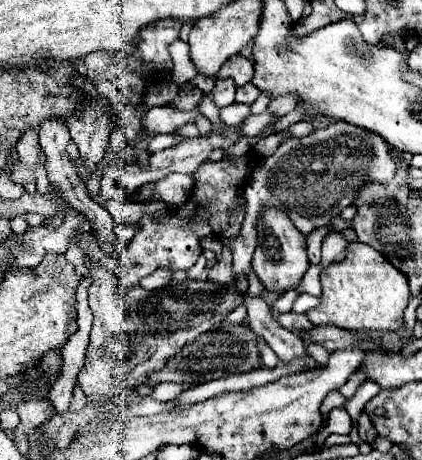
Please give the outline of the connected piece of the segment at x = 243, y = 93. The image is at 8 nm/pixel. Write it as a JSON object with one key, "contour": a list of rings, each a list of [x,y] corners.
{"contour":[[[247,83],[247,85],[243,85],[243,87],[237,87],[237,95],[235,95],[235,101],[237,103],[247,103],[247,105],[251,105],[257,97],[259,97],[259,89],[253,85],[253,83]]]}

